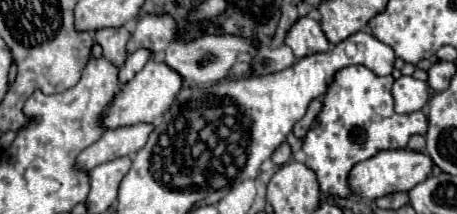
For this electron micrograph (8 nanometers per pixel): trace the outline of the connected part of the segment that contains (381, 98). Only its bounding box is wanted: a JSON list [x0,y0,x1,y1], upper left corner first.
[302,65,428,197]

